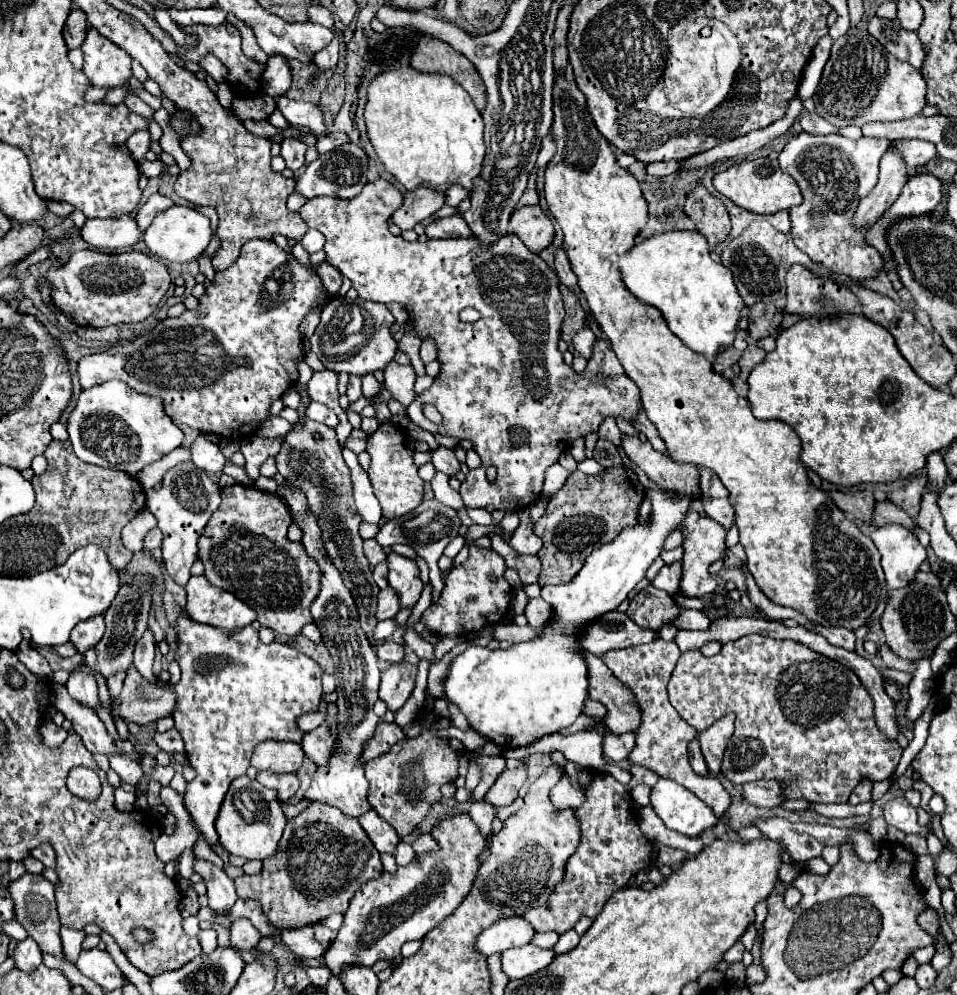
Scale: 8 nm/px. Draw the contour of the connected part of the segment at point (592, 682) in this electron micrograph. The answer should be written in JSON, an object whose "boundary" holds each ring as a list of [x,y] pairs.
{"boundary":[[[584,651],[584,661],[588,663],[588,697],[606,705],[608,713],[604,721],[608,729],[612,733],[636,731],[640,725],[640,709],[632,701],[632,691],[612,675],[600,657]]]}

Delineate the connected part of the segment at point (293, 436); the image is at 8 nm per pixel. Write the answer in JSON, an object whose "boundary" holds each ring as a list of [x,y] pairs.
{"boundary":[[[306,421],[300,429],[292,429],[286,435],[286,441],[276,455],[278,463],[278,473],[288,481],[296,483],[300,491],[304,491],[310,511],[318,517],[322,535],[324,535],[324,547],[328,555],[332,557],[334,567],[340,571],[344,585],[352,591],[352,597],[358,607],[358,619],[360,625],[370,639],[370,643],[376,647],[376,641],[372,637],[372,631],[376,627],[376,595],[378,595],[378,585],[372,579],[372,569],[368,565],[368,559],[362,553],[362,539],[358,535],[358,525],[360,525],[360,515],[354,505],[352,497],[352,479],[350,479],[350,469],[342,459],[342,447],[338,445],[336,431],[334,427],[328,427],[324,423],[314,423]]]}

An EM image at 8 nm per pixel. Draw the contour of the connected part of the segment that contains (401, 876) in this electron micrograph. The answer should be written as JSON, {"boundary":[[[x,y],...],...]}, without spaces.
{"boundary":[[[470,815],[442,821],[432,835],[440,843],[440,851],[418,855],[410,865],[398,867],[396,875],[384,871],[378,879],[368,881],[356,891],[344,913],[344,925],[324,955],[334,977],[340,977],[342,965],[372,967],[380,959],[396,959],[406,941],[424,939],[424,935],[446,919],[462,903],[464,895],[468,895],[478,871],[476,857],[482,853],[486,839]]]}

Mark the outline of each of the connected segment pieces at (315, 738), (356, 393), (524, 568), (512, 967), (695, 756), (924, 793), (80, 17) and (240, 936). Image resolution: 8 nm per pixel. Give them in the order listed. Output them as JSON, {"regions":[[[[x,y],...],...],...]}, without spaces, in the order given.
{"regions":[[[[330,703],[328,717],[326,717],[324,725],[306,733],[302,739],[302,749],[304,749],[306,757],[310,757],[318,767],[326,767],[330,757],[332,757],[332,751],[336,749],[336,739],[338,739],[336,715],[338,715],[338,707]]],[[[350,377],[350,383],[348,383],[348,391],[346,391],[350,403],[358,401],[362,397],[362,387],[360,387],[360,377]]],[[[490,533],[490,543],[492,543],[492,549],[504,557],[506,565],[518,569],[520,573],[520,579],[524,585],[530,585],[530,583],[536,583],[538,581],[538,573],[540,573],[540,559],[536,555],[520,555],[516,553],[500,535],[496,533]]],[[[534,945],[524,947],[512,947],[508,951],[502,951],[502,971],[510,979],[524,979],[544,967],[548,967],[554,959],[552,949],[540,949]]],[[[694,739],[694,741],[690,743],[688,751],[690,751],[690,765],[692,765],[692,769],[694,769],[696,773],[700,773],[700,775],[708,775],[708,767],[706,767],[706,761],[704,761],[704,757],[702,757],[698,739]]],[[[923,781],[913,782],[913,788],[920,791],[921,793],[921,807],[926,810],[926,812],[929,815],[932,815],[932,810],[928,807],[928,803],[932,796],[934,795],[934,792],[932,791],[931,787],[928,786]]],[[[72,9],[66,19],[66,25],[64,25],[64,41],[66,41],[68,49],[80,47],[86,37],[86,31],[88,31],[86,15],[80,9]]],[[[236,919],[230,927],[232,931],[232,945],[238,949],[238,951],[250,951],[254,949],[254,945],[260,941],[260,933],[252,927],[252,923],[248,919]]]]}

